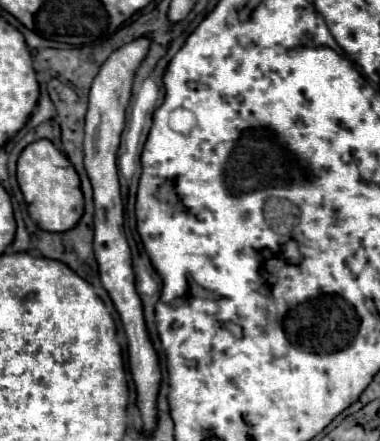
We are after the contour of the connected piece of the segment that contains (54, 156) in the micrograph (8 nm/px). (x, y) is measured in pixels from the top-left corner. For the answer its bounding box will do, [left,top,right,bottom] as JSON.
[18,139,84,233]

